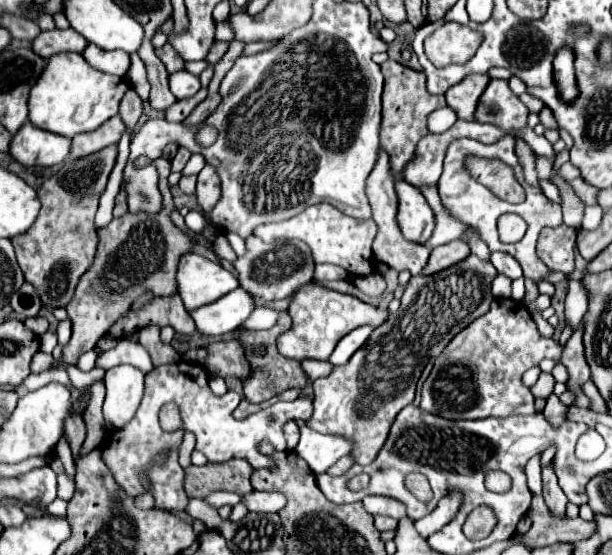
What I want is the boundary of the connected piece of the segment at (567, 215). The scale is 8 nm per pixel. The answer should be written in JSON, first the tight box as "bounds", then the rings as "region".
{"bounds":[551,169,585,229],"region":[[[559,169],[551,171],[553,183],[559,187],[561,193],[561,201],[563,201],[563,221],[565,225],[579,229],[583,223],[583,211],[585,211],[585,203],[575,195],[573,187],[559,175]]]}

